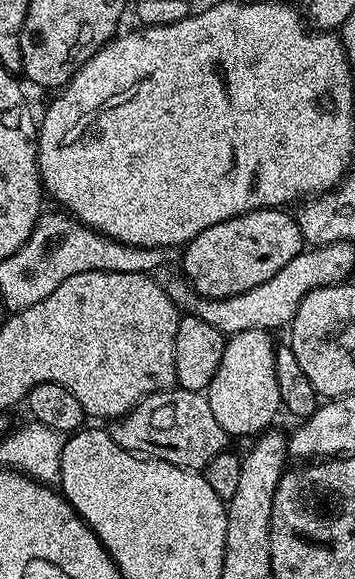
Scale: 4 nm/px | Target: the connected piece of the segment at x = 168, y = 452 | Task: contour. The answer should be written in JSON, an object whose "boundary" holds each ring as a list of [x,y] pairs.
{"boundary":[[[180,387],[160,389],[157,393],[147,395],[133,406],[130,413],[116,418],[110,425],[113,426],[108,426],[109,436],[129,453],[194,471],[204,470],[231,444],[229,434],[219,427],[219,423],[215,423],[208,396]]]}

